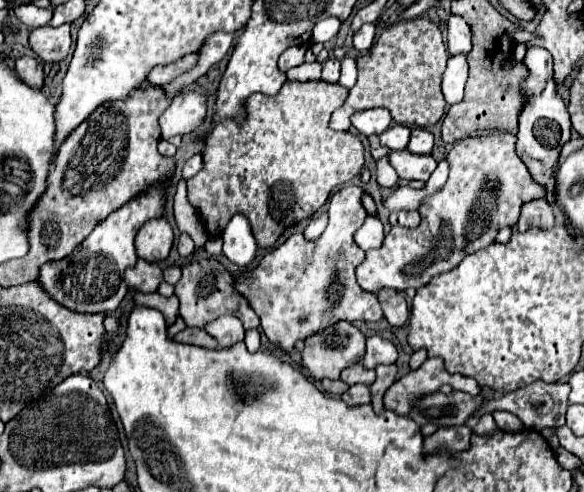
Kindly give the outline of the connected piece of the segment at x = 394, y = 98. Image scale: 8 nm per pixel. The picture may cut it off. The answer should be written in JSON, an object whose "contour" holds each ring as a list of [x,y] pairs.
{"contour":[[[415,18],[385,26],[369,52],[357,58],[357,84],[349,90],[345,104],[333,112],[329,126],[333,130],[349,130],[349,118],[353,112],[377,106],[387,108],[397,124],[421,128],[437,124],[445,112],[445,100],[441,98],[441,74],[447,58],[449,54],[443,44],[441,30],[429,18]]]}

